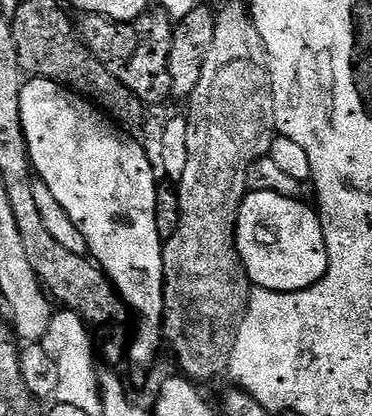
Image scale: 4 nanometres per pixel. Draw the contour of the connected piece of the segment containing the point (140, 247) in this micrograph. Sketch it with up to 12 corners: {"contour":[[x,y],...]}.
{"contour":[[24,80],[34,176],[165,345],[157,169],[85,97]]}

